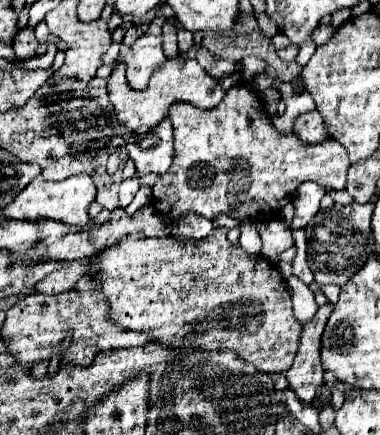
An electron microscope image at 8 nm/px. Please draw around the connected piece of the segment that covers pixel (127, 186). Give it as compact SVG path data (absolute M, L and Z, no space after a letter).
M133 177L133 179L125 179L125 181L121 183L121 187L119 187L121 207L127 207L127 205L133 201L137 189L139 189L139 181L137 181L137 177Z

